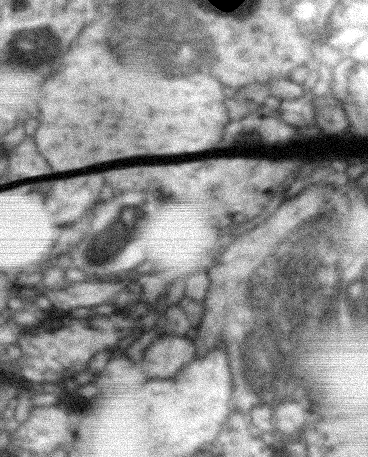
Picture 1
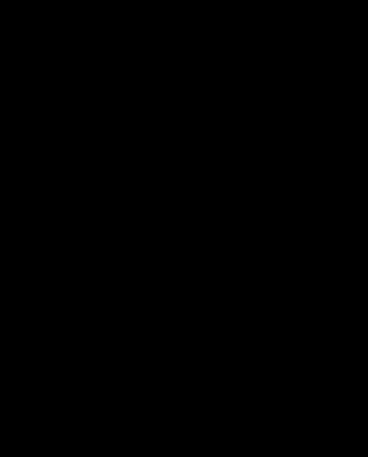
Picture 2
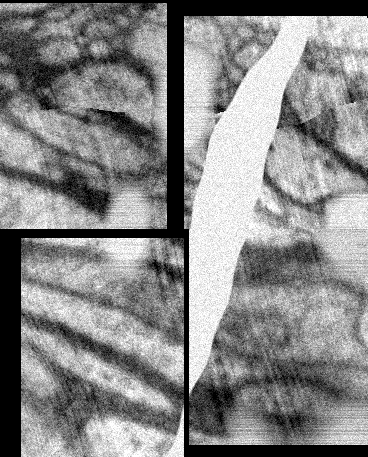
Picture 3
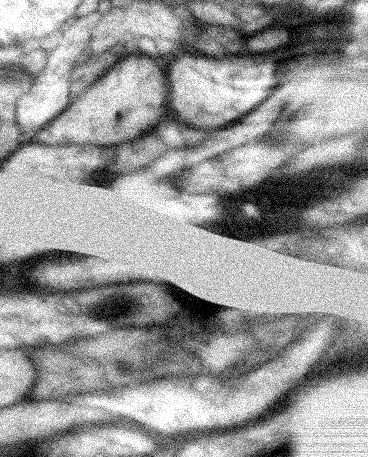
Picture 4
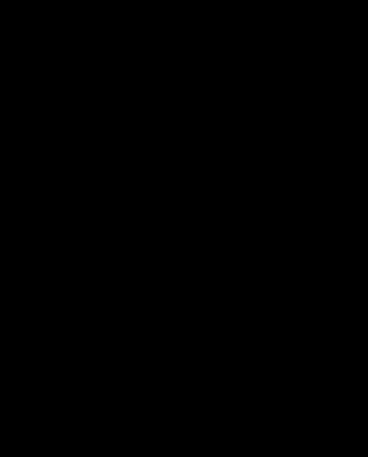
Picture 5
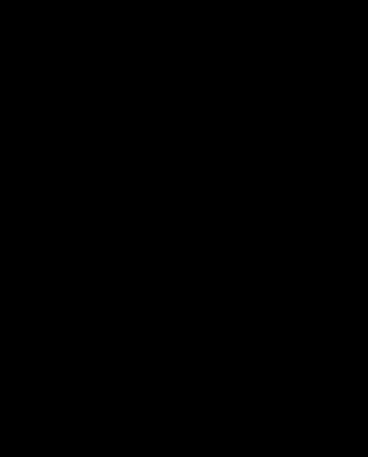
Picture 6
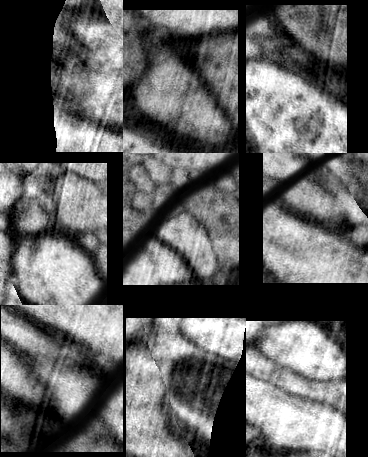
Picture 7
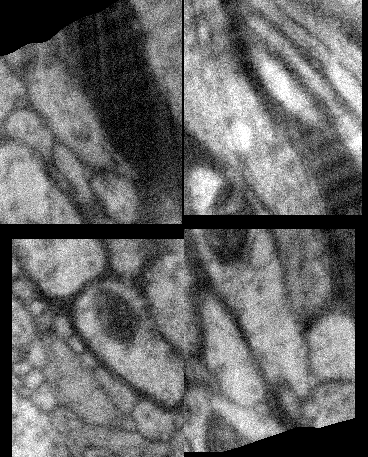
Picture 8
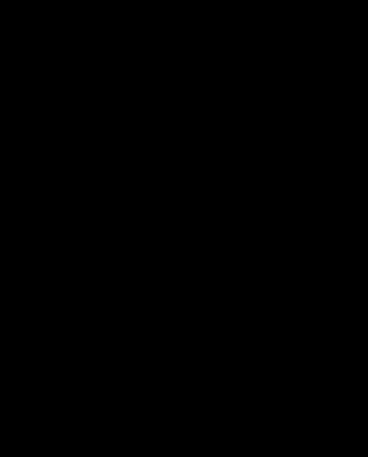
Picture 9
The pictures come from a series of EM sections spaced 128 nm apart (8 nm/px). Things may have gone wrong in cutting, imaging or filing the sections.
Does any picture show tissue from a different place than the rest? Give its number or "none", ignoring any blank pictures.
1

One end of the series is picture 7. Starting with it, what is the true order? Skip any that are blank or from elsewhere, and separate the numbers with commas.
7, 3, 4, 8

